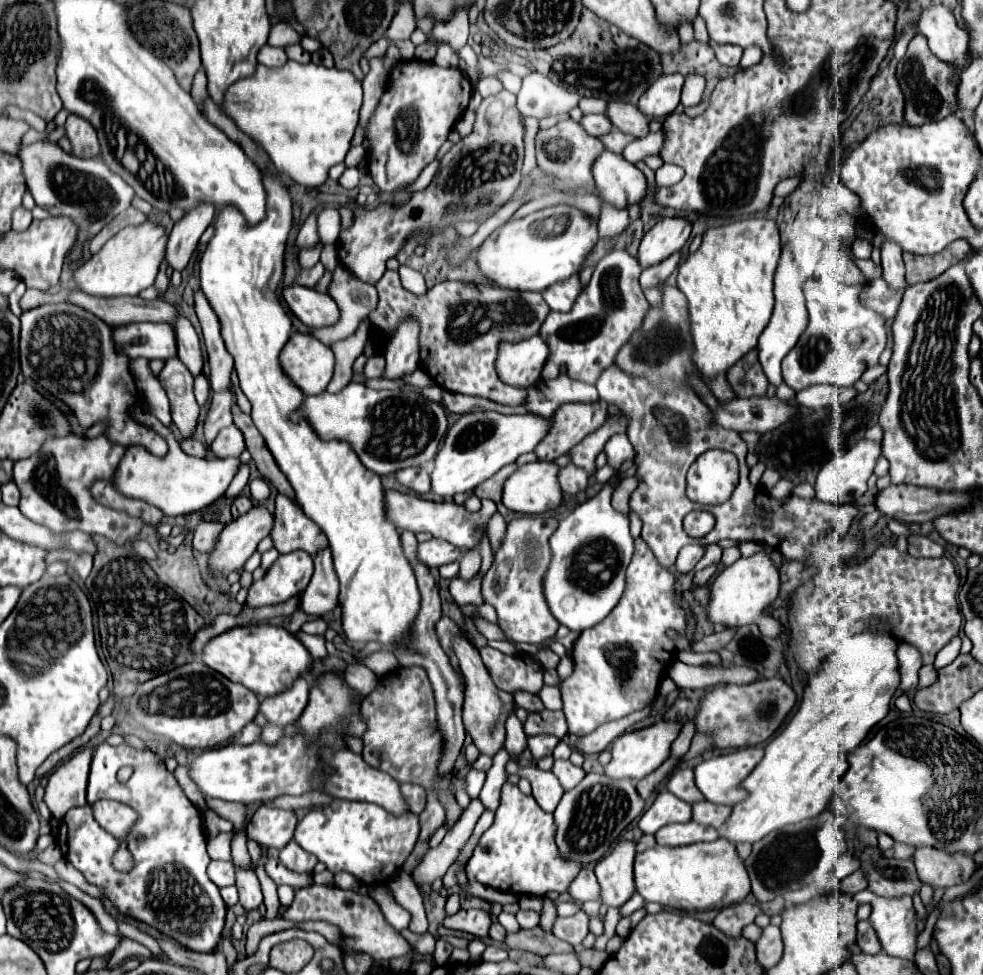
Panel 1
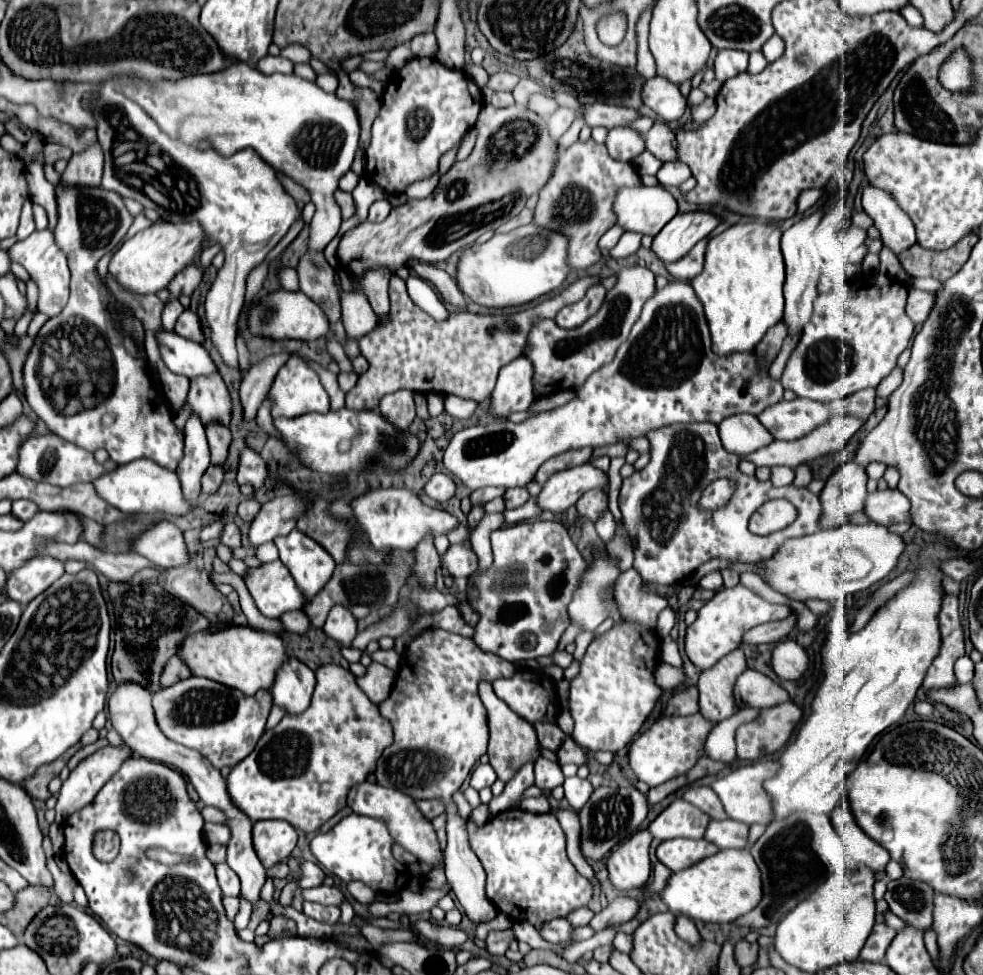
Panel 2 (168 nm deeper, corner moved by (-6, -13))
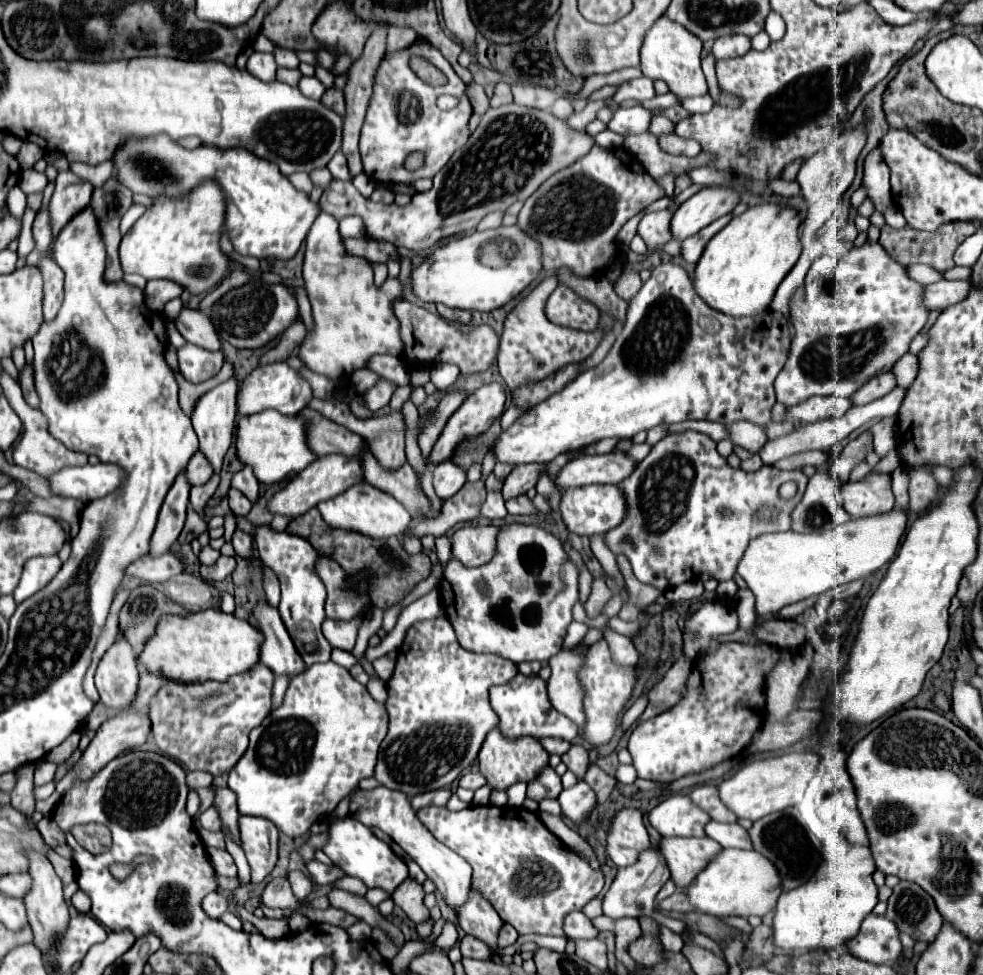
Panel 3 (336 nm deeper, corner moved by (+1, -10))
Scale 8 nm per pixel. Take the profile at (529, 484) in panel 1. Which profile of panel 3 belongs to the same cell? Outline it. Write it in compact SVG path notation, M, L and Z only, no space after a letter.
M626 454L584 456L570 460L554 478L556 488L562 492L568 488L580 488L588 484L620 484L634 470L634 462Z

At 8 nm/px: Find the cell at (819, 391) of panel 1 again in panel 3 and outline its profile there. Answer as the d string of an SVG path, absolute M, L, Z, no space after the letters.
M884 372L884 374L876 376L876 378L872 378L870 382L866 382L860 390L856 390L856 392L850 396L850 400L852 400L852 404L856 404L856 406L864 406L864 404L868 404L868 402L872 402L872 400L876 400L876 398L882 398L882 396L888 394L892 388L896 388L896 380L894 380L894 376L892 376L890 372Z

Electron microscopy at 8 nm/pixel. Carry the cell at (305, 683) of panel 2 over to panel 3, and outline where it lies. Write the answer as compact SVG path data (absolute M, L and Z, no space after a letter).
M260 602L254 614L260 622L260 632L264 634L264 646L260 648L260 662L268 666L276 676L294 678L302 674L306 670L306 664L296 652L294 642L288 636L278 610Z

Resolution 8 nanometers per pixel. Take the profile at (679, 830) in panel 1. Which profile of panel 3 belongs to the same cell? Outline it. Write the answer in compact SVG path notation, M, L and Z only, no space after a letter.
M672 836L672 838L660 838L658 850L662 852L668 864L676 886L684 888L722 850L722 846L708 836L702 838Z

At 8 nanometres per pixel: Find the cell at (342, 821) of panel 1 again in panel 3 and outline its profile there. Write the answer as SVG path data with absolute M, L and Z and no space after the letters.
M342 818L330 824L328 828L328 842L324 844L322 852L338 866L344 870L344 874L360 878L368 888L382 888L388 894L396 890L396 886L408 878L408 868L406 864L390 850L390 846L382 840L378 840L368 826L354 818Z

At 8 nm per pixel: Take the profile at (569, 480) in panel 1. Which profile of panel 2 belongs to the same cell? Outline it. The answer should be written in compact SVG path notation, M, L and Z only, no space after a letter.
M591 489L585 495L581 495L581 499L575 503L575 507L581 517L595 523L599 517L603 517L603 513L607 513L609 503L607 503L607 495L601 489Z

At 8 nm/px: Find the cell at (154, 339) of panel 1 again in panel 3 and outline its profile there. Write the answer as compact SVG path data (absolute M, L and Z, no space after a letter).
M186 342L182 348L178 348L176 356L178 356L180 374L188 382L204 382L204 380L212 378L214 374L220 372L222 362L224 362L222 352L212 352L212 350L194 346L190 342Z

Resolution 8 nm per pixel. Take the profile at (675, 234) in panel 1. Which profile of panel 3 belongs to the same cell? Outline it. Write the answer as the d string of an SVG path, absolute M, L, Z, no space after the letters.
M704 188L688 198L672 216L670 232L676 240L686 240L710 222L726 216L738 204L738 194L728 188Z

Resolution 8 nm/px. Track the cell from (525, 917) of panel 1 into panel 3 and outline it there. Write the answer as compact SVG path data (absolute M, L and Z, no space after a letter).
M570 912L564 918L564 934L568 940L578 940L578 938L596 938L598 930L592 926L590 918L586 918L582 912Z

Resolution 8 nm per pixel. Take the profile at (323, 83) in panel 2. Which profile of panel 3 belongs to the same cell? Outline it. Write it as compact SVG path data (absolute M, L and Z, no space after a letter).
M304 76L304 78L300 80L298 88L300 88L300 92L302 92L304 96L314 98L314 100L320 100L320 98L322 98L322 94L324 94L324 90L326 90L326 88L324 88L324 84L322 84L316 76L312 76L312 78Z

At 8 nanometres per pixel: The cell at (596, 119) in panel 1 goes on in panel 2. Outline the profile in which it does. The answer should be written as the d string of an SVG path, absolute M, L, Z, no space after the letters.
M621 127L609 131L605 145L609 149L609 155L619 161L633 161L637 155L645 151L643 135L633 129L621 129Z

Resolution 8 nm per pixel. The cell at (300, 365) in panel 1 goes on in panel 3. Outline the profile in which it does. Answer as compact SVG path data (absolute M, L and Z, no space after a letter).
M274 362L268 366L256 368L246 378L246 382L238 392L238 412L246 416L246 414L258 414L268 408L274 408L286 416L294 416L294 414L300 414L304 408L308 408L308 402L312 398L314 398L312 388L298 370L292 370L286 362Z

